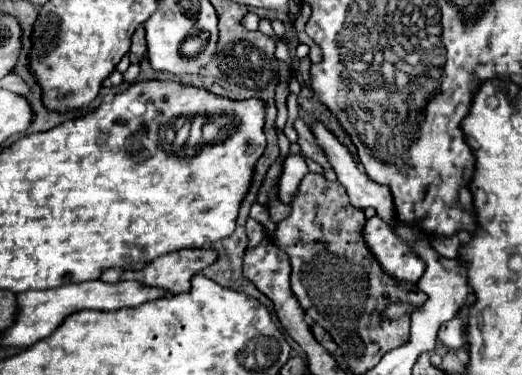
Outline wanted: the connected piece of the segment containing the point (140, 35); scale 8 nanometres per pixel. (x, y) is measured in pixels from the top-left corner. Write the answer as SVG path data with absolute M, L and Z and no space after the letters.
M139 25L137 31L131 37L131 51L129 51L131 63L139 63L143 59L145 51L147 51L147 45L145 45L145 29Z

